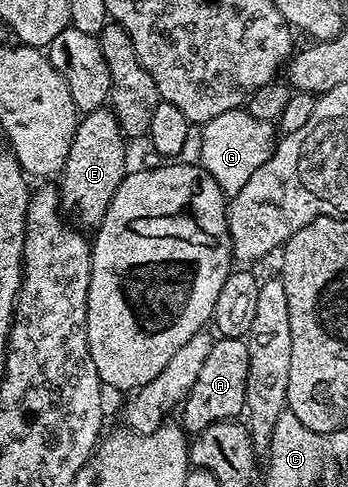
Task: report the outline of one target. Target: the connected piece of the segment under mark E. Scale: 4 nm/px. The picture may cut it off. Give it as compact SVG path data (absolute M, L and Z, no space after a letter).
M93 110L79 117L72 144L68 148L68 160L60 171L60 209L75 227L90 232L104 220L116 188L120 188L122 179L128 173L126 145L128 139L113 110Z

